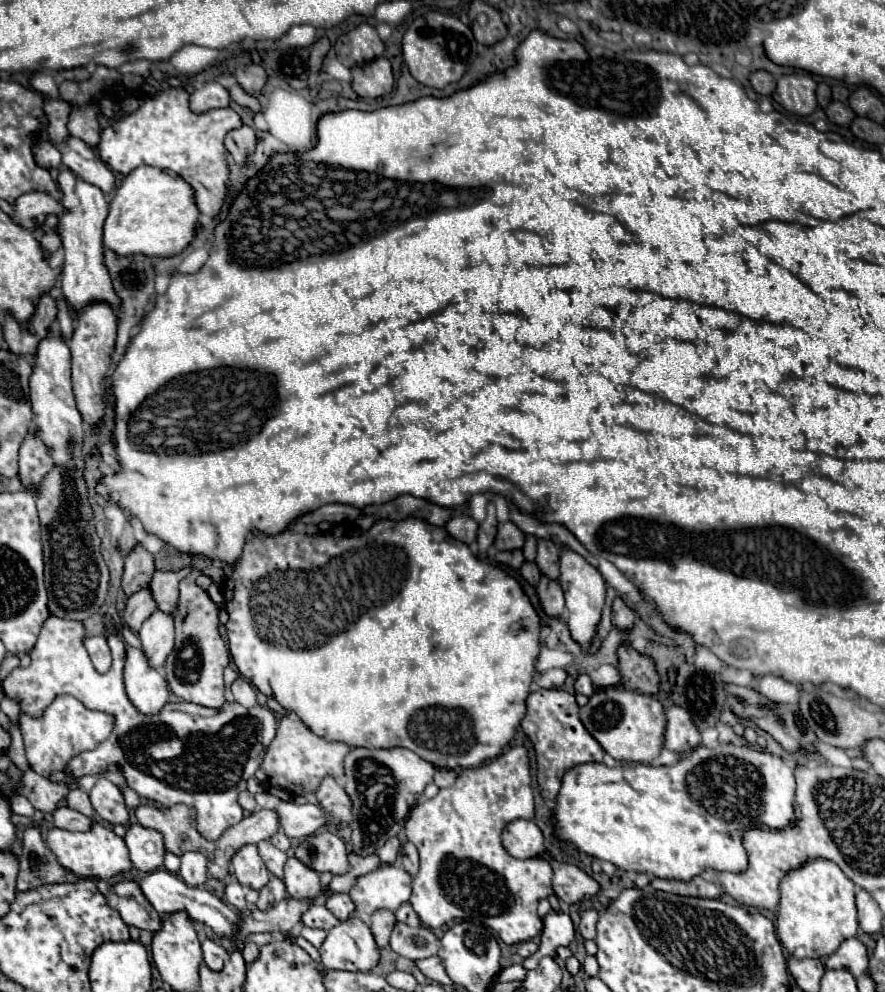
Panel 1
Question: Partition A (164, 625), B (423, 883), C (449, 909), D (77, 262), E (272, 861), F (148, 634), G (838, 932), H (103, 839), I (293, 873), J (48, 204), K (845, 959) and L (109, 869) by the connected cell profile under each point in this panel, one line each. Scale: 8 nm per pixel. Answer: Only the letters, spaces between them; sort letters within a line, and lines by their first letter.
A F
B C
D
E
G
H L
I
J
K

